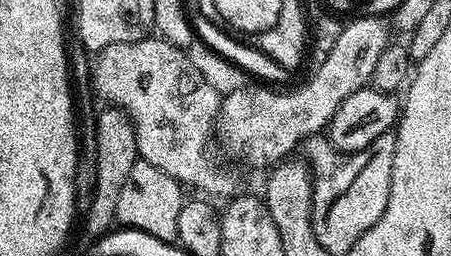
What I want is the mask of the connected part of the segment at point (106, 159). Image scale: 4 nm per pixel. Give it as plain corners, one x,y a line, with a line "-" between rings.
105,107
96,114
97,159
95,162
95,180
92,182
89,214
85,217
85,225
93,235
99,235
110,223
110,217
116,217
115,207
119,203
119,194
123,192
123,183
131,167
139,160
135,127
131,118
121,109

